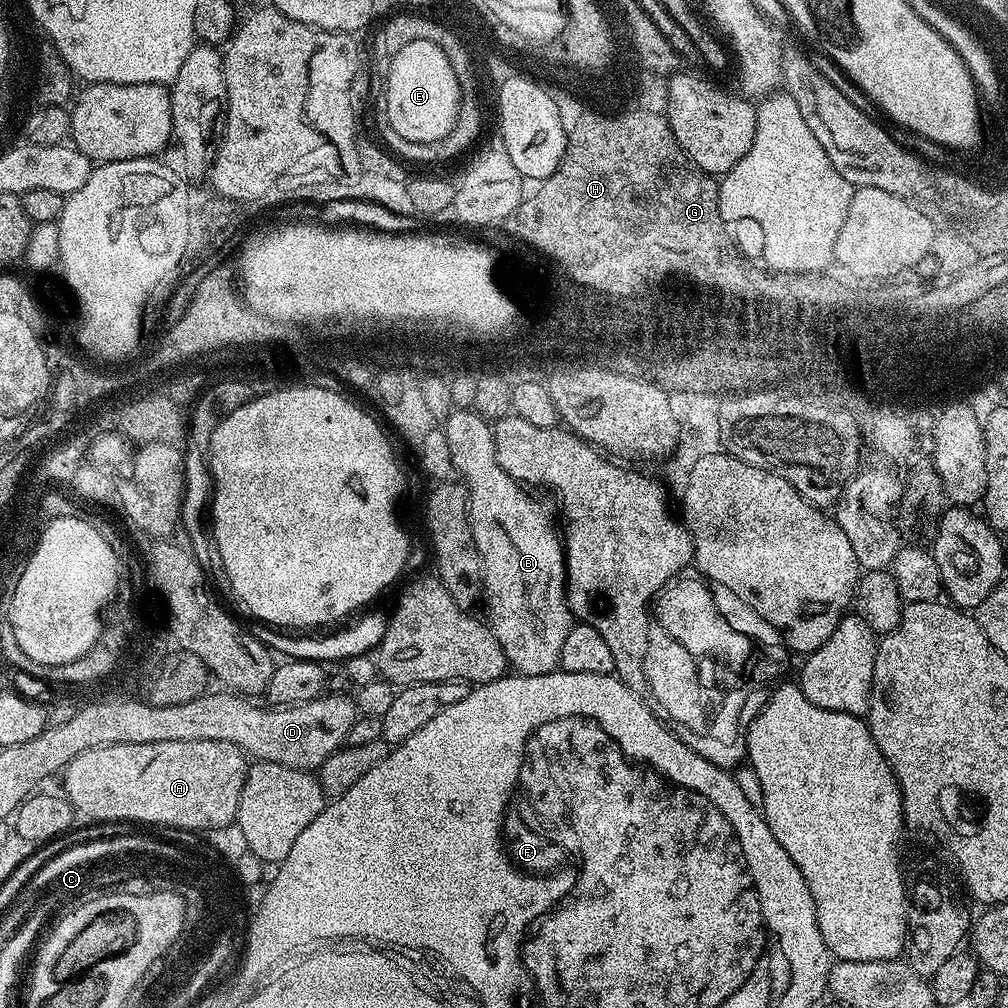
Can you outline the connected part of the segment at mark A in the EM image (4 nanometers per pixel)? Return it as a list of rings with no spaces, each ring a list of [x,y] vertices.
[[[199,740],[198,742],[150,742],[149,744],[115,744],[114,746],[102,746],[101,748],[87,748],[82,754],[78,754],[64,769],[63,795],[68,799],[73,809],[92,820],[157,820],[155,823],[161,828],[178,828],[187,832],[205,834],[211,828],[224,828],[235,825],[236,811],[238,810],[238,798],[242,798],[242,786],[250,767],[245,753],[238,746],[230,742],[218,742],[217,740]]]

